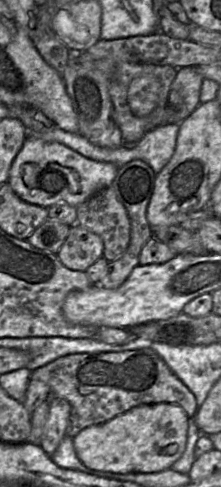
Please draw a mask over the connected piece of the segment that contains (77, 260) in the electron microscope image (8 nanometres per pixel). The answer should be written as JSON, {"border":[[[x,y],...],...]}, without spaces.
{"border":[[[77,224],[70,226],[69,234],[57,253],[59,260],[71,270],[84,271],[103,257],[102,238]]]}

